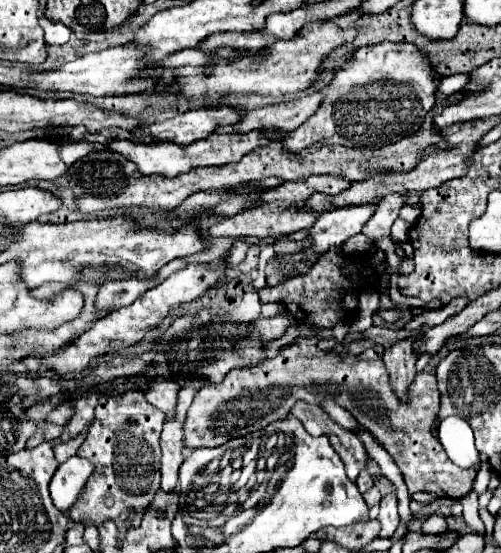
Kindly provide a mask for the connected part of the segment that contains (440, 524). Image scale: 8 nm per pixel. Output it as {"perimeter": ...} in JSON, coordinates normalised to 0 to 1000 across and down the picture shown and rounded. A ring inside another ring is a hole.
{"perimeter":[[[864,929],[846,944],[842,962],[846,966],[878,966],[894,958],[890,939],[884,933]]]}

